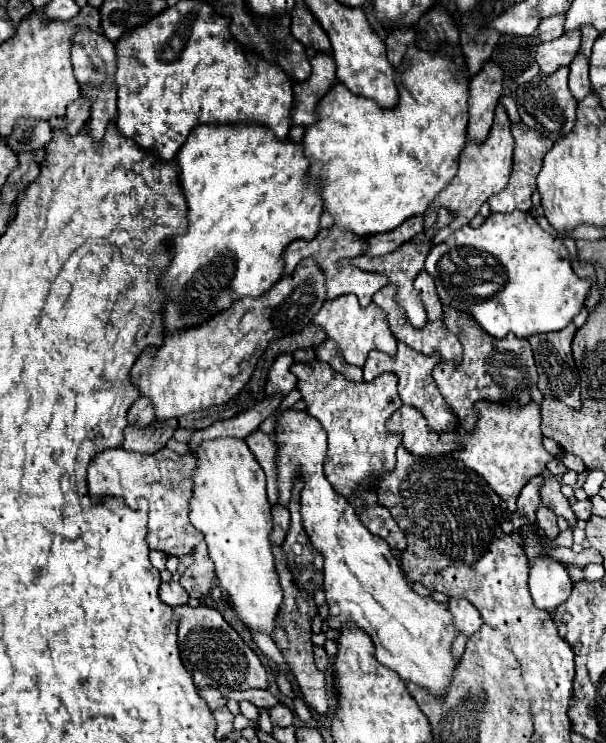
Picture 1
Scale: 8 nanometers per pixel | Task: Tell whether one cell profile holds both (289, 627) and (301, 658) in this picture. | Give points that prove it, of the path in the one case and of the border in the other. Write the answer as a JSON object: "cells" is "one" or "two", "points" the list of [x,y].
{"cells":"one","points":[[293,651],[297,659]]}

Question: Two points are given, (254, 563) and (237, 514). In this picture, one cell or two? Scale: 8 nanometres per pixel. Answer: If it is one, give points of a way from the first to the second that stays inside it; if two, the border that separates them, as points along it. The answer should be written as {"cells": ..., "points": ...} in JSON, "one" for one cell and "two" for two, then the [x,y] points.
{"cells":"one","points":[[235,541]]}

